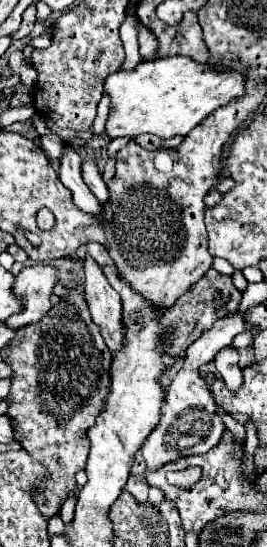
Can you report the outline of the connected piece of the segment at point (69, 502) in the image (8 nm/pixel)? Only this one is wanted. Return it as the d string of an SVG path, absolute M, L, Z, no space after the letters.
M71 494L61 506L60 515L65 524L71 522L74 518L76 501L75 496Z

